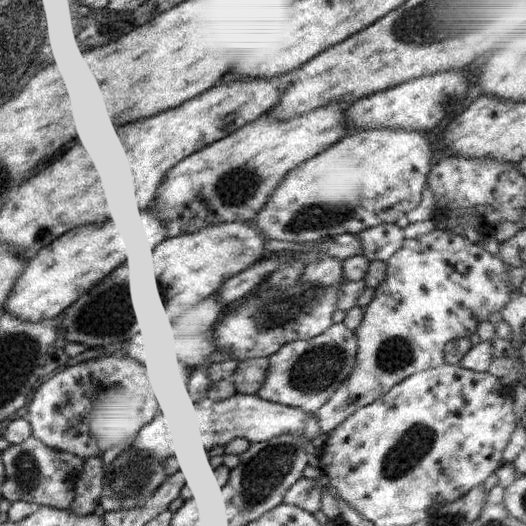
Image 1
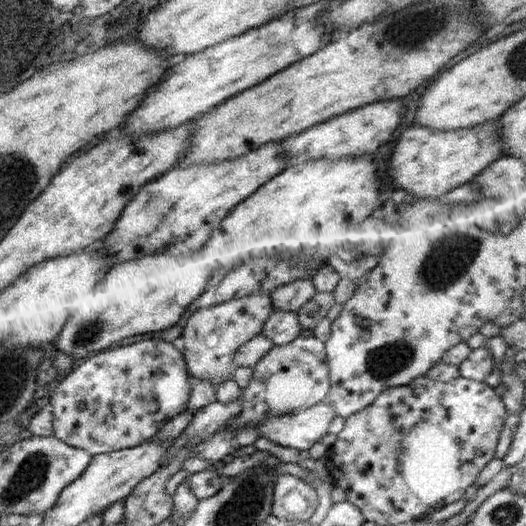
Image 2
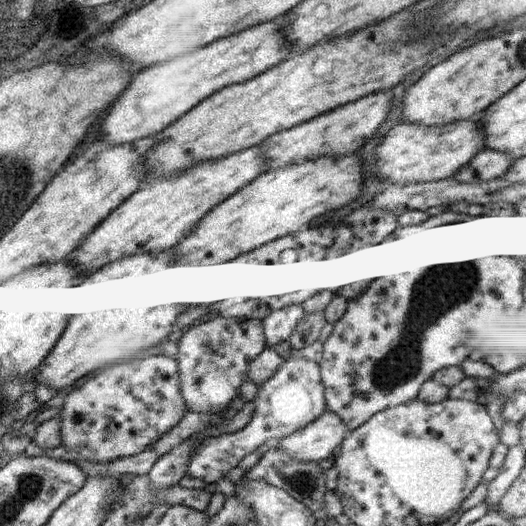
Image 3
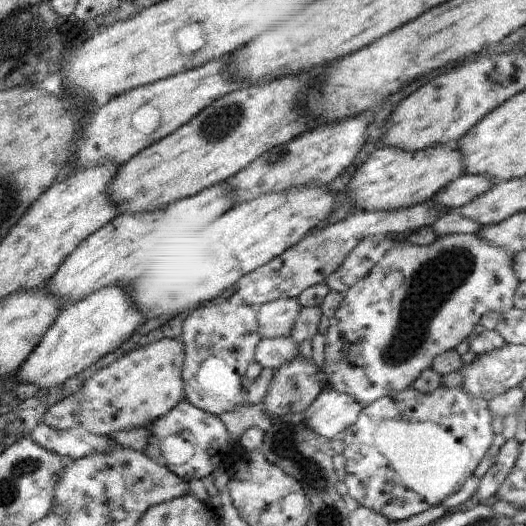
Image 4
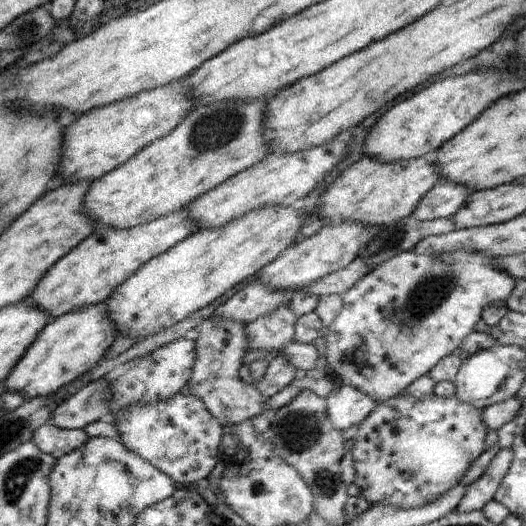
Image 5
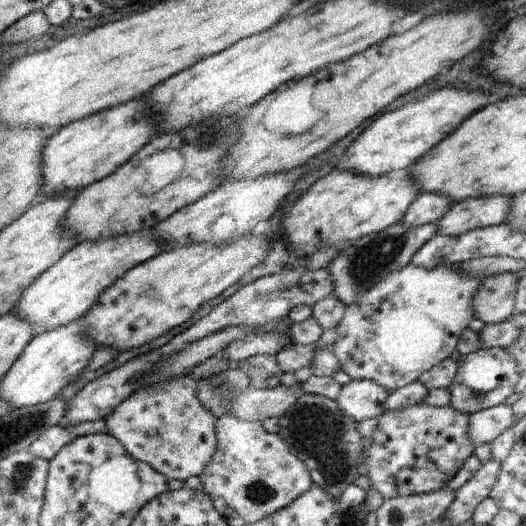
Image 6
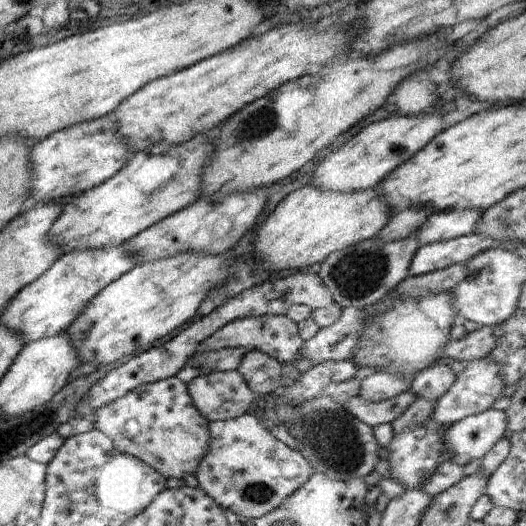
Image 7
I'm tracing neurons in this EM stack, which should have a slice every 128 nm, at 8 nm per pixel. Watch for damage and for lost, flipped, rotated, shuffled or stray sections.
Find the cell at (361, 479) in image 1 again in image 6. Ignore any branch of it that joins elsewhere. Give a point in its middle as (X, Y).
(414, 451)

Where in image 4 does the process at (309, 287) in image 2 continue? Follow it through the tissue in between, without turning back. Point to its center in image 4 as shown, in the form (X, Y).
(277, 319)

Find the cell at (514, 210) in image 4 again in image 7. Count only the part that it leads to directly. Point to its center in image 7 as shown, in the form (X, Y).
(442, 226)

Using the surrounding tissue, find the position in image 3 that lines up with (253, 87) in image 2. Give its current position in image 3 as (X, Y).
(257, 75)

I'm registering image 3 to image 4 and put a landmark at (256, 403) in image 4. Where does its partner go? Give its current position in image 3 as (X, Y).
(257, 418)

